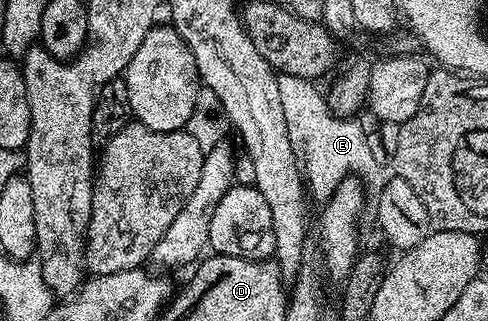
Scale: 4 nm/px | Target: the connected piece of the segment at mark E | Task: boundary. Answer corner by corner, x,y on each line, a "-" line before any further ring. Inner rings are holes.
277,75
281,107
289,133
297,137
301,146
304,180
312,198
327,200
346,176
354,175
363,181
366,192
377,197
385,180
380,160
373,155
366,142
358,118
336,117
328,107
327,98
317,89
315,81
300,76

